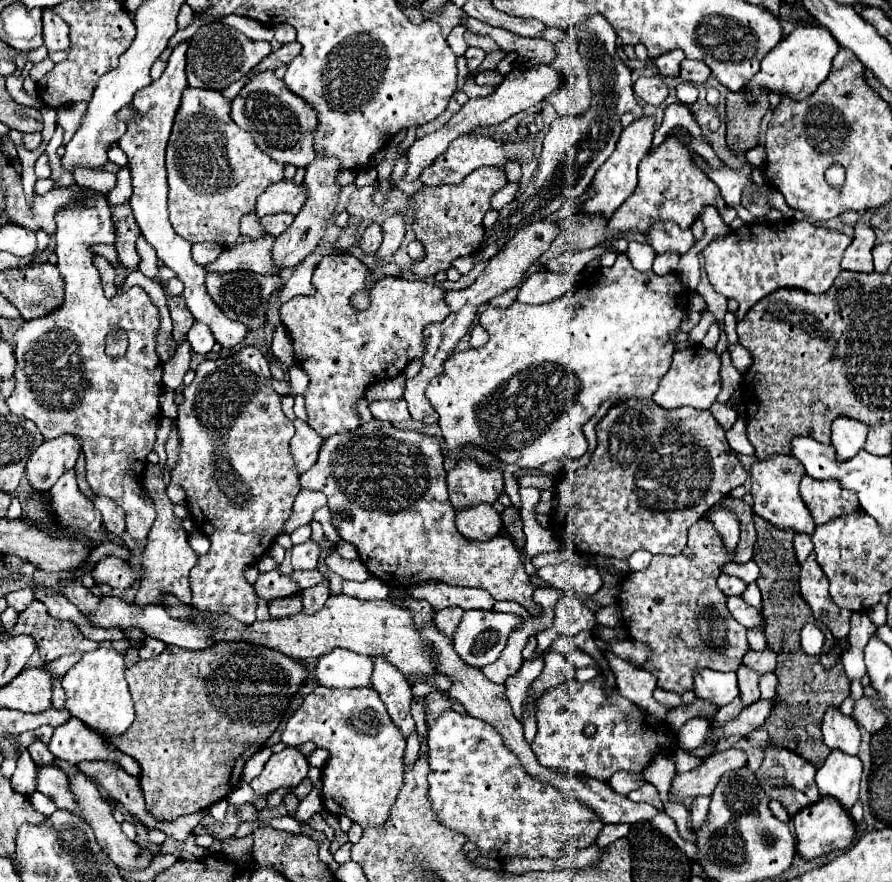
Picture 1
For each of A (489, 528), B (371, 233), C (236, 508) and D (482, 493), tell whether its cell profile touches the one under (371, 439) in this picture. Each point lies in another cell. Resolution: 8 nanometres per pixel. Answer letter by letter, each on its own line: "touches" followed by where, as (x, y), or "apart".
A: touches (466, 536)
B: apart
C: touches (298, 482)
D: touches (447, 493)

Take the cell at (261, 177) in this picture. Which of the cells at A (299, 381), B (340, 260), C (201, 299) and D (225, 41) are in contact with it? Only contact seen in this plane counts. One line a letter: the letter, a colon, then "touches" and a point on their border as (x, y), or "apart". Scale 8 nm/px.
A: apart
B: apart
C: touches (167, 174)
D: touches (205, 88)

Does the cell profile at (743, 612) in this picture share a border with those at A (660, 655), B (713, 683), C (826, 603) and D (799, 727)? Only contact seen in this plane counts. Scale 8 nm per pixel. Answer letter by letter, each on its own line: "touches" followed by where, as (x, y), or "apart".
A: touches (732, 615)
B: apart
C: apart
D: touches (763, 620)

